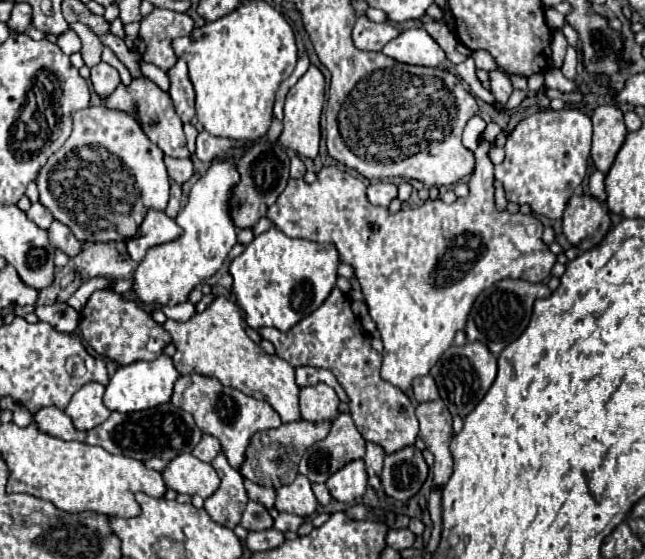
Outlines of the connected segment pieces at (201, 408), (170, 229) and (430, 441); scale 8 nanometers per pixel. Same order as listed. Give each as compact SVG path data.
M188 374L180 376L174 384L174 394L170 400L176 408L190 412L196 420L196 426L204 434L212 434L214 438L220 440L222 454L228 458L228 462L234 466L234 470L240 470L240 466L246 460L246 448L250 444L250 438L260 432L260 430L270 430L278 428L280 416L270 408L270 404L256 400L252 396L246 396L244 392L236 388L222 386L216 378L200 376L200 374Z
M150 210L140 226L140 236L128 240L128 254L132 260L140 262L152 246L172 242L180 234L182 234L182 228L176 224L174 218L168 218L164 212Z
M442 400L420 404L416 408L416 418L420 422L420 438L426 448L434 454L434 482L432 490L444 488L452 474L452 454L450 454L450 440L452 440L452 414Z

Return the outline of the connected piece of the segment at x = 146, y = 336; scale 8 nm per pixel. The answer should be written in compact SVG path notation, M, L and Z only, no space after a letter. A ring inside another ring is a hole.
M96 290L90 296L88 304L80 312L80 326L84 340L100 356L110 358L120 366L132 364L136 360L155 360L163 353L166 344L170 344L170 334L160 324L156 324L150 314L146 314L136 302L128 302L110 290Z

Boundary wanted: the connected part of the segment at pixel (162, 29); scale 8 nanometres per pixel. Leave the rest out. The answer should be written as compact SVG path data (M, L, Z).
M154 8L154 12L142 20L140 38L146 44L142 60L168 72L178 60L172 50L172 40L178 36L190 36L192 30L194 20L188 14Z

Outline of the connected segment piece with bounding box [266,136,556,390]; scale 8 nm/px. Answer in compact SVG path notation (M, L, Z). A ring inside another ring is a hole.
M480 136L480 138L478 138L478 148L474 150L474 154L476 154L474 176L472 176L472 180L468 182L468 186L470 186L470 196L458 198L458 200L456 200L454 204L450 204L450 206L446 206L442 200L426 200L424 204L420 204L420 206L416 206L416 208L402 208L398 214L390 214L386 208L370 204L370 200L368 200L368 196L366 196L366 184L364 184L360 178L354 178L352 174L348 174L348 172L344 172L344 170L340 170L340 168L336 168L336 166L326 166L326 168L322 168L322 170L318 172L316 182L312 182L312 184L306 184L304 180L294 180L294 178L290 178L286 190L278 196L278 200L276 200L272 206L268 206L266 218L268 218L276 228L280 228L286 236L290 236L290 238L306 238L306 240L314 240L314 242L320 242L320 244L322 244L322 242L332 242L332 244L336 244L336 248L338 248L338 252L340 252L340 260L342 260L344 264L350 264L350 266L356 270L356 278L358 278L358 282L360 282L360 286L362 286L362 292L364 292L364 298L366 298L370 316L372 316L372 320L376 322L376 326L378 326L378 330L380 330L380 334L382 334L382 342L384 342L384 352L382 352L382 356L384 356L384 362L382 362L382 378L388 380L388 382L392 382L392 384L398 386L400 390L406 390L406 388L412 384L414 378L426 376L426 374L430 372L430 368L438 362L438 358L446 352L446 348L452 346L454 334L466 326L468 312L472 310L472 304L474 304L476 296L478 296L482 290L490 288L492 284L496 284L496 282L500 282L500 280L504 280L504 278L522 278L522 280L528 280L528 282L542 282L542 280L546 280L546 278L550 276L550 270L552 270L552 266L556 264L556 256L554 256L554 254L550 252L550 248L542 242L542 230L544 230L544 226L542 226L542 222L540 222L534 214L520 214L520 212L518 212L518 214L510 214L510 212L500 212L500 210L496 210L496 204L494 204L494 186L492 186L492 182L494 182L494 164L492 164L490 158L488 158L488 150L490 150L490 148L492 148L492 142Z

